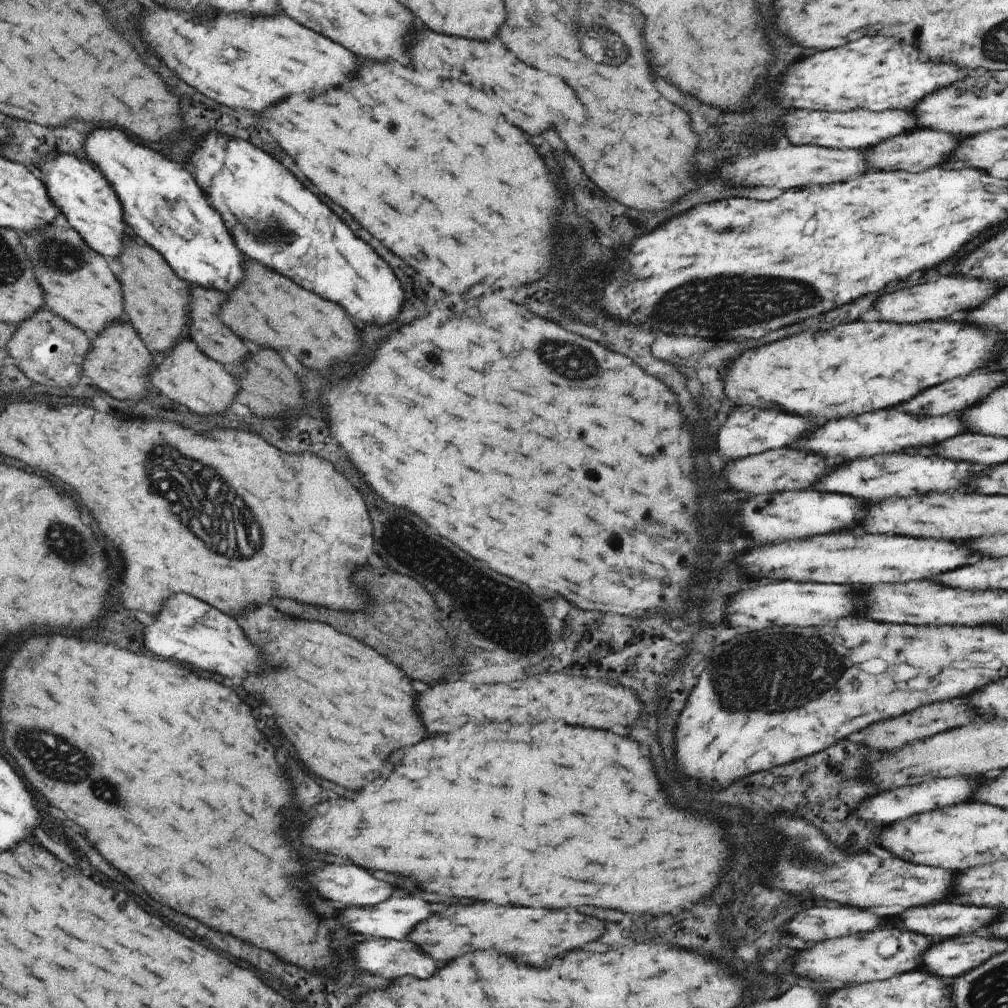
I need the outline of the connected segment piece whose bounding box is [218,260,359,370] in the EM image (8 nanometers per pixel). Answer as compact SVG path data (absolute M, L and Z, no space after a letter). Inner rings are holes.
M253 260L245 262L243 282L225 294L223 306L218 308L218 318L239 338L247 338L256 345L271 346L275 350L287 350L289 346L289 352L303 366L313 370L323 370L333 362L347 360L359 352L355 330L337 304L303 290L289 278L275 274ZM255 320L257 330L253 334L251 324L255 324Z

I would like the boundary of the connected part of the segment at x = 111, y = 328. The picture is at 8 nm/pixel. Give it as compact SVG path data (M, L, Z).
M113 321L97 333L90 343L90 349L82 364L81 378L113 398L134 401L151 390L146 374L152 366L152 354L129 322Z

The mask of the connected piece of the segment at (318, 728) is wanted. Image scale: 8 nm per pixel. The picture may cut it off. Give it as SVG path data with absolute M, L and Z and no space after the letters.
M261 604L259 610L247 606L235 622L275 666L271 672L247 676L243 688L273 710L277 728L287 742L291 740L311 774L357 790L377 772L381 776L391 770L391 764L385 764L391 750L411 746L425 736L413 708L413 688L403 672L376 650L352 636L337 634L327 624L283 616L269 604Z

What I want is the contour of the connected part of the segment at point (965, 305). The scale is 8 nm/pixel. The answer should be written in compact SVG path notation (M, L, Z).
M943 276L933 282L901 288L889 294L883 294L875 300L875 312L877 318L883 322L923 322L923 320L939 320L947 318L953 312L963 312L975 308L981 300L991 296L995 286L991 282L979 282L979 280L967 280L967 278L953 278Z

